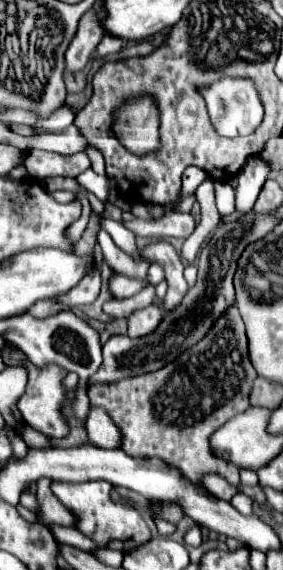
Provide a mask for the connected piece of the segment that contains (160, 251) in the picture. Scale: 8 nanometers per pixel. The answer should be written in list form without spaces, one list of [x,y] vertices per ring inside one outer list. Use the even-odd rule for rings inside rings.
[[[155,241],[143,247],[139,251],[141,259],[147,259],[151,263],[159,263],[165,269],[165,277],[169,283],[167,295],[165,295],[165,309],[173,309],[175,305],[181,303],[185,291],[187,291],[187,281],[183,277],[183,261],[177,249],[169,241]]]

